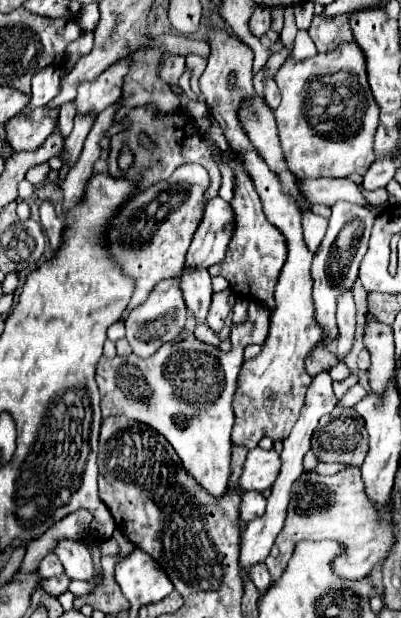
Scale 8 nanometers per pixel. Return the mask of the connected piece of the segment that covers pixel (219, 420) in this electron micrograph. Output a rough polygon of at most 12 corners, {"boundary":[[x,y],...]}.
{"boundary":[[249,300],[227,354],[195,336],[149,358],[101,356],[103,416],[153,426],[221,498],[245,344],[271,310]]}

